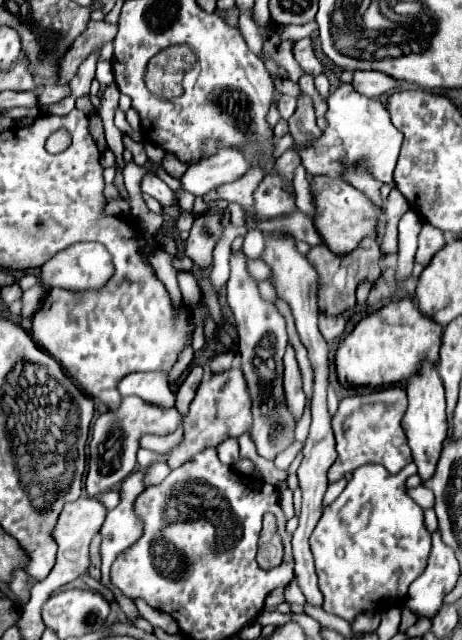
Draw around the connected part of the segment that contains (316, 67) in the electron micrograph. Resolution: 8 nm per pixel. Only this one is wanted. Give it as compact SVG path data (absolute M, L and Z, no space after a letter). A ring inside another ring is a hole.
M309 36L309 38L303 38L303 40L297 40L293 52L295 52L297 62L301 64L301 68L303 68L307 74L317 76L317 74L321 74L321 72L325 70L323 62L321 62L321 60L317 58L317 54L315 54L315 42L313 42L311 36Z

